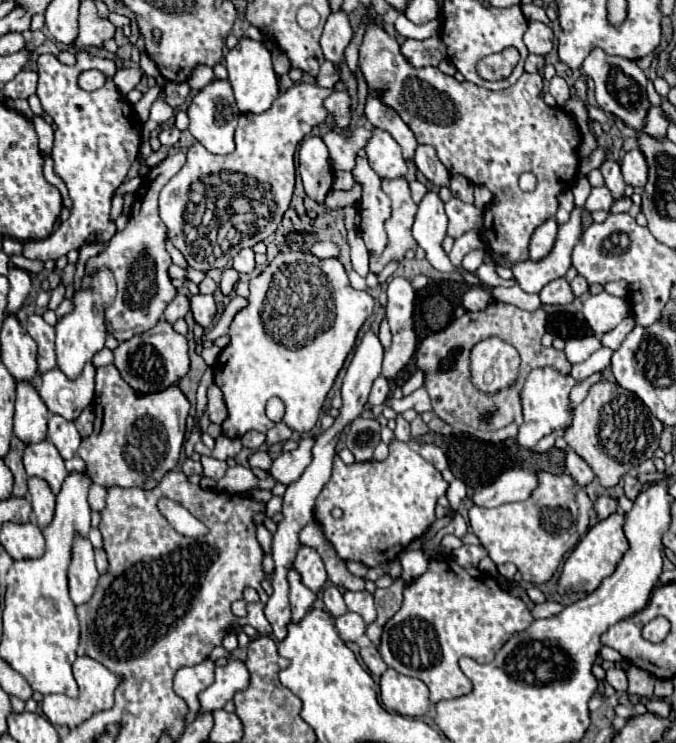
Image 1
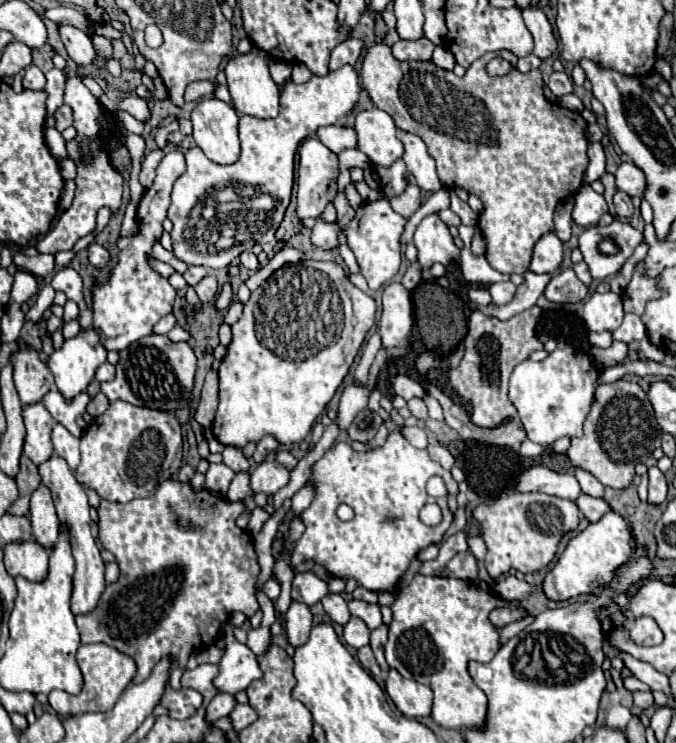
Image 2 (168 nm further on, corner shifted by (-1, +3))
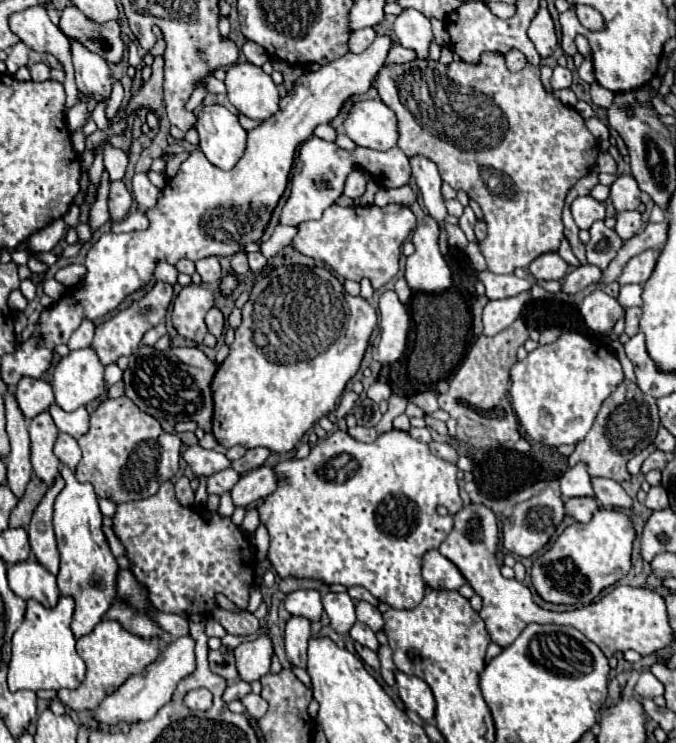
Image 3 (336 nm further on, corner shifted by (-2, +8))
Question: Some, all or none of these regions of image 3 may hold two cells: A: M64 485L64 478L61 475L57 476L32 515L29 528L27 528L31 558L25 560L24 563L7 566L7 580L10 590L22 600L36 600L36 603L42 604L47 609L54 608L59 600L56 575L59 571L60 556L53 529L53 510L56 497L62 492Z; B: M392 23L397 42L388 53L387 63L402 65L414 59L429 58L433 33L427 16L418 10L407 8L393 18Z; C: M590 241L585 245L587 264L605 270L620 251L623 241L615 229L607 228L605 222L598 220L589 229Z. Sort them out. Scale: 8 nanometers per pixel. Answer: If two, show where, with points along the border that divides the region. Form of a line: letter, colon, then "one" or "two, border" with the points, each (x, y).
A: two, border (32, 555), (43, 565), (55, 576)
B: two, border (397, 42), (411, 50), (417, 58)
C: one

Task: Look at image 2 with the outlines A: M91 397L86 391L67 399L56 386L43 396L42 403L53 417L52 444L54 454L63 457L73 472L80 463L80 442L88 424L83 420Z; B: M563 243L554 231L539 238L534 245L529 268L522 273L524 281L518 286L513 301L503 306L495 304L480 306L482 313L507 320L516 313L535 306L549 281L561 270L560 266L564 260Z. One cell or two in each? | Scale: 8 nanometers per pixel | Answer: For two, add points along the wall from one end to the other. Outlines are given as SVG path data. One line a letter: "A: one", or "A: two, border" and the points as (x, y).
A: two, border (54, 422), (60, 422), (79, 438)
B: two, border (559, 268), (541, 273), (528, 270)

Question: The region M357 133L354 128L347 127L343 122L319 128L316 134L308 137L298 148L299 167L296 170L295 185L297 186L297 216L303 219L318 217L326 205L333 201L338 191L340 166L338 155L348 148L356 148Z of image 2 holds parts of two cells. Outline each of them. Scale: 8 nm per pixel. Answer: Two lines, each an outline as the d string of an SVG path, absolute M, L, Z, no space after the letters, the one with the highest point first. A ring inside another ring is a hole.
M343 122L321 127L315 135L335 155L340 155L344 149L356 148L358 144L354 128L345 126Z
M316 135L308 137L298 148L299 167L296 170L295 185L297 186L297 216L303 219L318 217L326 205L333 201L338 191L338 177L340 166L338 155L329 150L319 141Z

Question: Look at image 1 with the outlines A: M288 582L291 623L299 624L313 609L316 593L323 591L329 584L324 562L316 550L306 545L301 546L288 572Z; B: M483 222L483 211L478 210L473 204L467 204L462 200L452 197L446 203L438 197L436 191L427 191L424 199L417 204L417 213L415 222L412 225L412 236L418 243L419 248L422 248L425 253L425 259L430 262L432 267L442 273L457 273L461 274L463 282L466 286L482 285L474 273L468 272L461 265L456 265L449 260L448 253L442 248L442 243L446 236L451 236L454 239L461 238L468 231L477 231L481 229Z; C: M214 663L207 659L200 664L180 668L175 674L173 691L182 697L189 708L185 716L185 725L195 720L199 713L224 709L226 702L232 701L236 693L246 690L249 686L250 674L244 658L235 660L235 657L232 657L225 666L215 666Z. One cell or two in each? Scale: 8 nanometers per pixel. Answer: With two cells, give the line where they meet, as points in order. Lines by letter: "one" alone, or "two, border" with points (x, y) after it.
A: two, border (293, 566), (293, 569), (299, 575), (299, 579), (315, 593)
B: two, border (445, 203), (447, 219), (447, 235)
C: two, border (215, 666), (213, 680), (198, 694), (200, 712)

